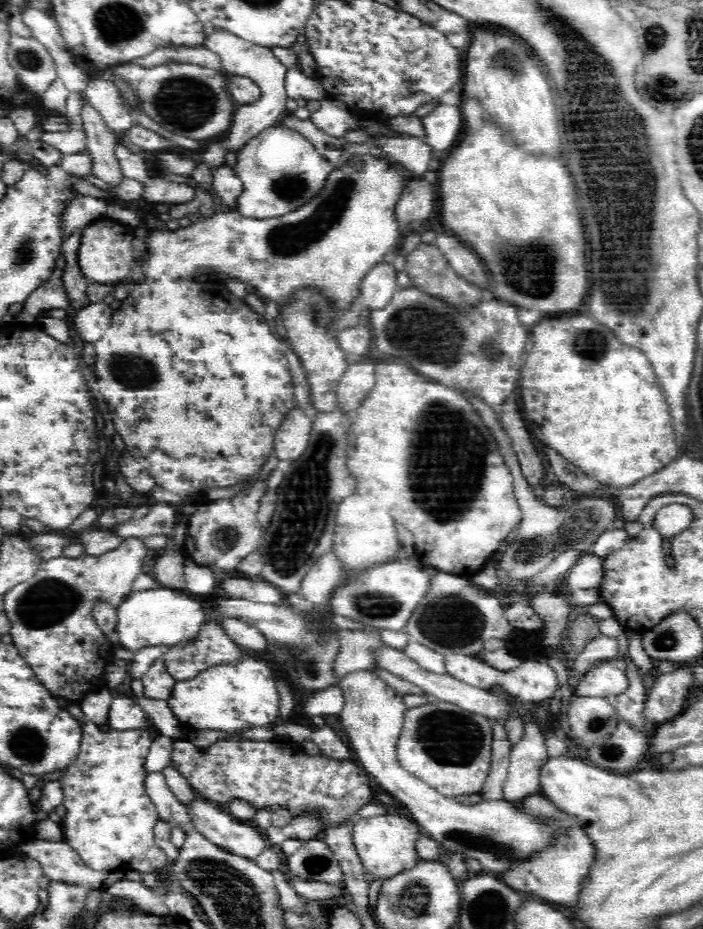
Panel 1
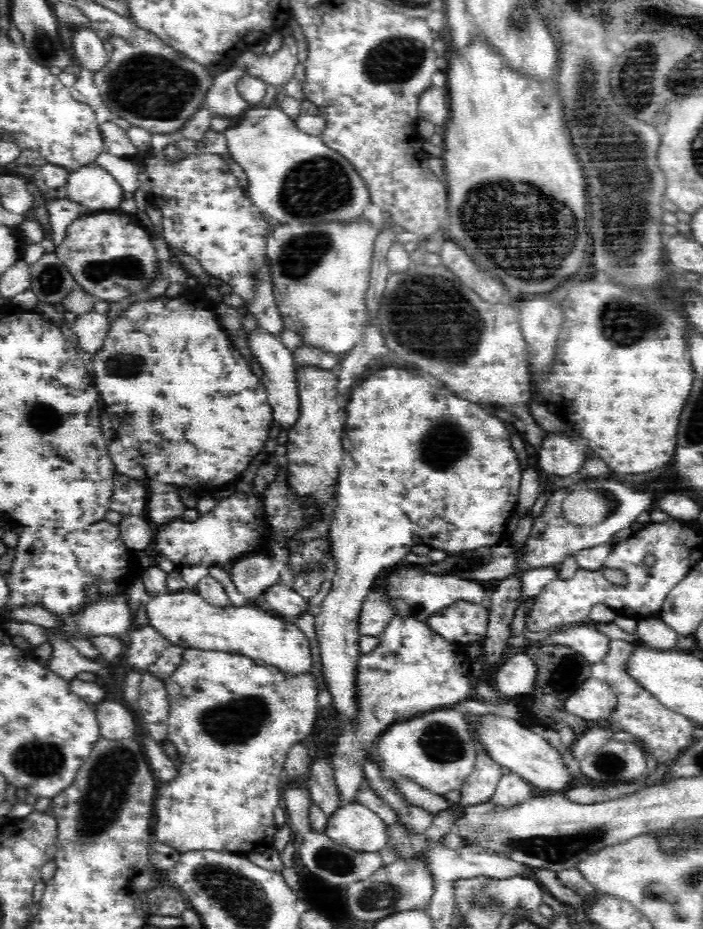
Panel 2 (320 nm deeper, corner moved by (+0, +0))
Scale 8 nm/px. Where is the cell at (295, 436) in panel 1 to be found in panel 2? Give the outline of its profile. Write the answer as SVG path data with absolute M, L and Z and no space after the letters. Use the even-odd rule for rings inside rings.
M253 323L250 324L248 330L249 348L261 364L263 370L261 380L266 387L267 401L271 411L274 412L276 426L282 431L290 431L299 422L301 415L301 400L295 377L295 355L293 351L284 347L281 340L276 340L276 336L260 330Z

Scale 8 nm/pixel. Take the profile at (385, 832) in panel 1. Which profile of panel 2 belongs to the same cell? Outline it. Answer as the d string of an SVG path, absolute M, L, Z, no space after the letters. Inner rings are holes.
M359 803L346 805L328 818L324 834L358 852L382 852L391 840L389 824Z

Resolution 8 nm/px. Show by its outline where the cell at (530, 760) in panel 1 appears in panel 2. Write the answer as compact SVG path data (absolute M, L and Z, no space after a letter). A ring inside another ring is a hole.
M506 771L500 776L496 790L490 799L502 805L524 803L532 796L532 792L536 792L532 788L523 776Z

